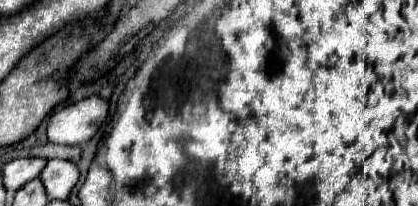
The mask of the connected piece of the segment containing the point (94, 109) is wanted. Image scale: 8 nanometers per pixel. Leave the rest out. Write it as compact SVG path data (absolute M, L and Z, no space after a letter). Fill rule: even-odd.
M90 96L66 108L54 110L48 120L48 140L52 144L84 144L100 130L108 116L108 102Z

